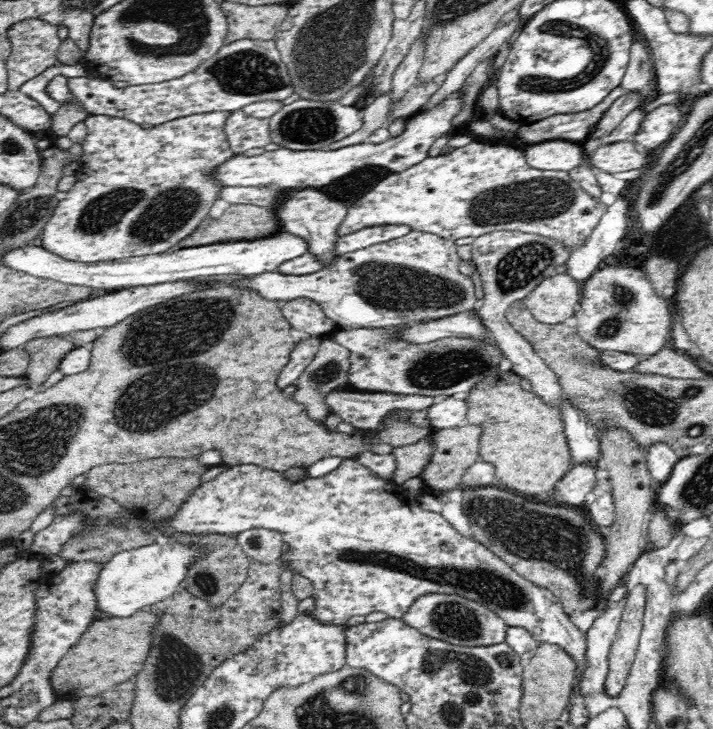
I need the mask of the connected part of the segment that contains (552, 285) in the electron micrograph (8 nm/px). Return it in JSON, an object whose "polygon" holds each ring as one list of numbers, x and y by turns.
{"polygon":[[568,274,546,278,528,294,526,308,536,320,544,324,563,323,579,309,581,285,582,283,568,277]]}

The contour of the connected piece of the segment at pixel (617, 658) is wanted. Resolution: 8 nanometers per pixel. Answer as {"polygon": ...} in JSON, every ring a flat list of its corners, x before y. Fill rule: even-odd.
{"polygon":[[639,583,627,592,620,627,610,648,605,681,606,696,618,697,626,685,642,635,644,606,646,606,646,587]]}

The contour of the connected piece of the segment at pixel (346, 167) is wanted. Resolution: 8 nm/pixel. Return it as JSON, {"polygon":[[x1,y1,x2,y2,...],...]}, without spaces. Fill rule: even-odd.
{"polygon":[[460,90,452,92,446,100,442,100,438,106,430,108,430,110,423,110,416,113,414,116,407,119,406,128,397,138,390,138,388,141,381,144,356,144,353,146,346,146,338,150,289,150,288,148,280,148,274,152,264,152,260,156,243,156,235,155,232,159,224,162,214,173,215,180,223,187,274,187,281,191,286,190,306,190,306,189,322,189,322,187,332,184,332,182,339,180,342,177,356,171,357,169,366,166,384,167,392,173,404,172,408,168,415,166,428,157,428,151,432,144,440,138,443,134,458,130,452,125,452,118,456,116,462,106,462,100,459,95]]}

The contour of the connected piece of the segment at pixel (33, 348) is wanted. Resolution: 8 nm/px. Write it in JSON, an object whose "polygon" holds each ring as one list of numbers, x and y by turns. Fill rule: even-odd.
{"polygon":[[63,335,37,338,23,344,22,349,29,354,26,376,30,384,30,393,44,390,43,382,59,368,60,361,71,350,74,342]]}

